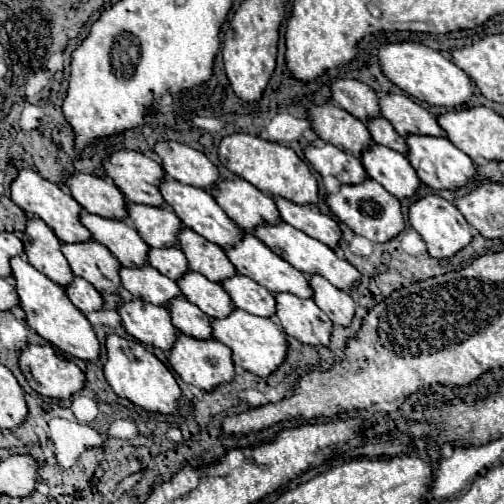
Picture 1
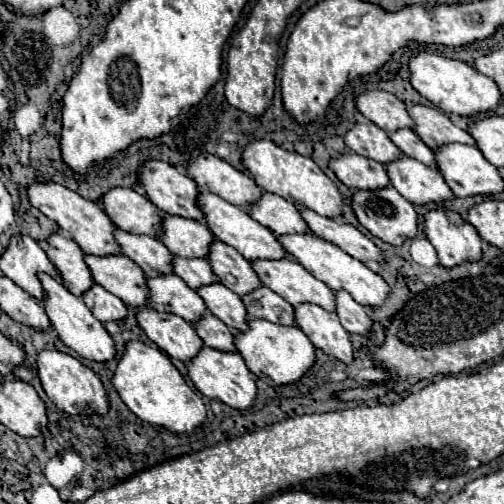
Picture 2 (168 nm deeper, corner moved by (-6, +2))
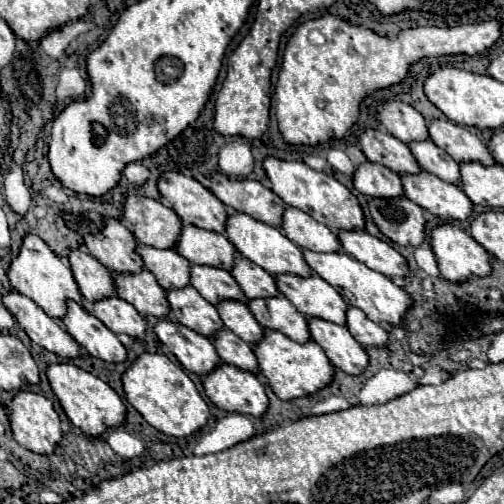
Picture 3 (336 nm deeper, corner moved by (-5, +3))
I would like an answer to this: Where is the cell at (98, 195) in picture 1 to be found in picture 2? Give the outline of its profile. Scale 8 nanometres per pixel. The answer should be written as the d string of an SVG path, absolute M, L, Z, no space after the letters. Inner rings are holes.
M112 188L102 196L100 204L116 228L128 230L130 234L160 236L160 210L146 196L142 196L136 188Z

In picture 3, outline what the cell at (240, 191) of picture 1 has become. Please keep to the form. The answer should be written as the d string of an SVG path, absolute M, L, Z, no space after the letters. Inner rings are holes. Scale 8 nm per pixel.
M295 207L285 209L281 229L295 245L299 245L303 249L319 251L319 253L341 251L341 241L339 241L337 233L333 233L329 227L317 223L311 215L307 215Z

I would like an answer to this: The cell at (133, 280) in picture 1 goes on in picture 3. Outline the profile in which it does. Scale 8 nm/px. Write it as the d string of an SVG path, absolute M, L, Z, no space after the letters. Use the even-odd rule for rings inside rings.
M183 287L167 293L167 301L171 305L171 319L193 329L195 333L213 339L225 325L209 301L205 301L197 289Z

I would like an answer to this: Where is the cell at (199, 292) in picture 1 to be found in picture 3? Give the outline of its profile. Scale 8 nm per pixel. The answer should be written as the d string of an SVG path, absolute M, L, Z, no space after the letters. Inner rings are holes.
M221 301L217 305L217 311L225 327L231 329L235 335L239 335L245 343L255 345L263 337L263 327L257 323L247 305L239 301Z

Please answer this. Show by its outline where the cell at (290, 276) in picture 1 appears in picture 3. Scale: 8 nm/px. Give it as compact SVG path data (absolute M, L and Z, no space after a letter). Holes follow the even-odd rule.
M277 275L275 281L277 281L279 291L305 317L319 317L337 325L345 325L347 303L319 275L311 275L307 279L297 277L297 275Z

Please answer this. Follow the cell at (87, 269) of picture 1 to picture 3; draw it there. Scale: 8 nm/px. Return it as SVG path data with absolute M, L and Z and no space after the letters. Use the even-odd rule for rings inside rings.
M141 271L137 275L127 273L111 273L115 279L117 295L131 303L141 315L167 317L171 313L167 291L157 283L151 271Z

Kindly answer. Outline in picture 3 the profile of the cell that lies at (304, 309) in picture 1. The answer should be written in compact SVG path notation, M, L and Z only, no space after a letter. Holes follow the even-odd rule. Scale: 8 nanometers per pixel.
M309 319L311 339L325 351L329 361L349 373L361 375L369 365L367 351L353 339L345 325L335 325L323 319Z

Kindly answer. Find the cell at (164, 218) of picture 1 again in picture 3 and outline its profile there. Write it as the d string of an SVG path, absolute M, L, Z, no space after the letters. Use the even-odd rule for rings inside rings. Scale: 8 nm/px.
M183 225L175 251L193 265L209 265L225 271L231 271L239 257L239 251L225 235L195 225Z

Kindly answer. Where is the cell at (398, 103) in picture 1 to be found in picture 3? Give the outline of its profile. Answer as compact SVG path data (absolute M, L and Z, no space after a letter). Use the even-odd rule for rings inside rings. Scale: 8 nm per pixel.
M435 119L429 123L431 141L447 151L457 163L481 163L481 165L495 165L495 159L491 157L487 145L469 129L455 125L451 121Z

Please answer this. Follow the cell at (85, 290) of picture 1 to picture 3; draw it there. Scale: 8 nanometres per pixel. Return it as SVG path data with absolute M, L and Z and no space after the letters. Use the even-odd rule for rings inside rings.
M109 297L93 303L93 315L103 321L113 333L125 333L137 339L145 337L147 321L137 313L131 303L119 297Z

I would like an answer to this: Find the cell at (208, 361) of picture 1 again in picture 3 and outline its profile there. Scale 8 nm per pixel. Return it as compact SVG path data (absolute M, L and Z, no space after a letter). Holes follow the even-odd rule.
M223 363L213 373L205 375L203 387L211 403L227 413L241 413L261 419L269 407L261 381L253 373L235 369L233 365Z

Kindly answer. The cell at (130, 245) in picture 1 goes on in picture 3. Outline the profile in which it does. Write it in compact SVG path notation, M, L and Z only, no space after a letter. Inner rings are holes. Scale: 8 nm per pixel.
M141 247L139 249L145 269L149 269L159 285L167 291L183 289L191 281L191 263L185 257L179 257L175 249L155 249L155 247Z

